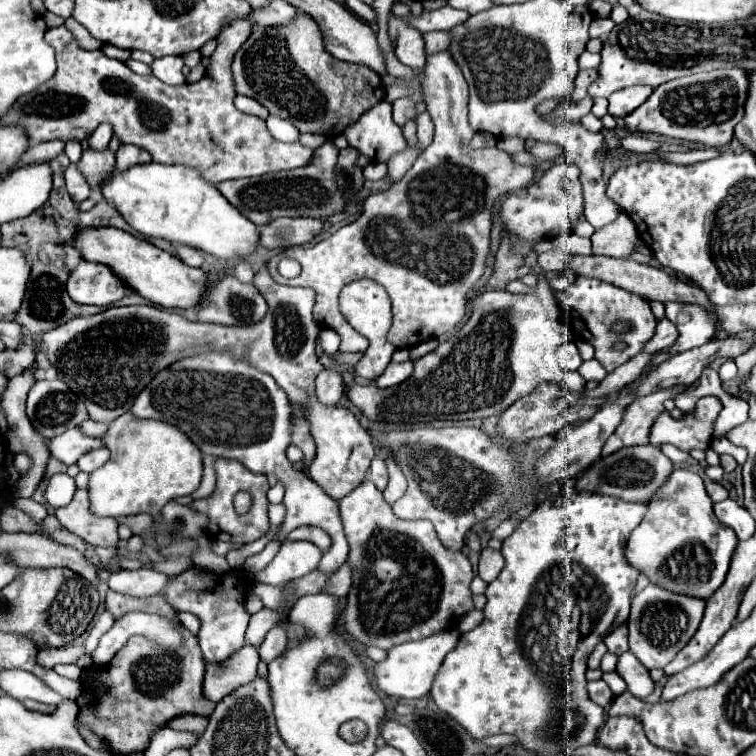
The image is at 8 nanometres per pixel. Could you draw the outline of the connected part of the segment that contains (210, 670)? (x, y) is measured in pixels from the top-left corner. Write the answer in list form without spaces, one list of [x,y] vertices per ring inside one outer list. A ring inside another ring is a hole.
[[[249,644],[233,652],[221,664],[207,662],[205,680],[203,680],[203,696],[211,702],[221,702],[225,694],[233,692],[237,686],[245,682],[251,682],[257,676],[257,664],[259,664],[257,648]]]

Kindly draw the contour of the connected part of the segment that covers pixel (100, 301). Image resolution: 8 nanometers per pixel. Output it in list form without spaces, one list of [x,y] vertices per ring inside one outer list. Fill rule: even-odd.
[[[83,260],[69,274],[67,294],[77,304],[109,306],[127,294],[127,286],[105,264]]]

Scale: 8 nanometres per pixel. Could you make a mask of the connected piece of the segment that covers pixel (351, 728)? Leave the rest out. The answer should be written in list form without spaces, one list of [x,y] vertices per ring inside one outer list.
[[[349,721],[341,725],[339,733],[341,736],[344,736],[344,740],[348,740],[348,742],[357,742],[365,738],[367,727],[362,721]]]

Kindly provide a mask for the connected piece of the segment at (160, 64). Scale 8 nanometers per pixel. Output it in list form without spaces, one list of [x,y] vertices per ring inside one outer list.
[[[163,56],[151,64],[153,76],[159,78],[161,82],[169,86],[179,86],[185,84],[185,76],[181,72],[183,68],[183,58],[181,56]]]

